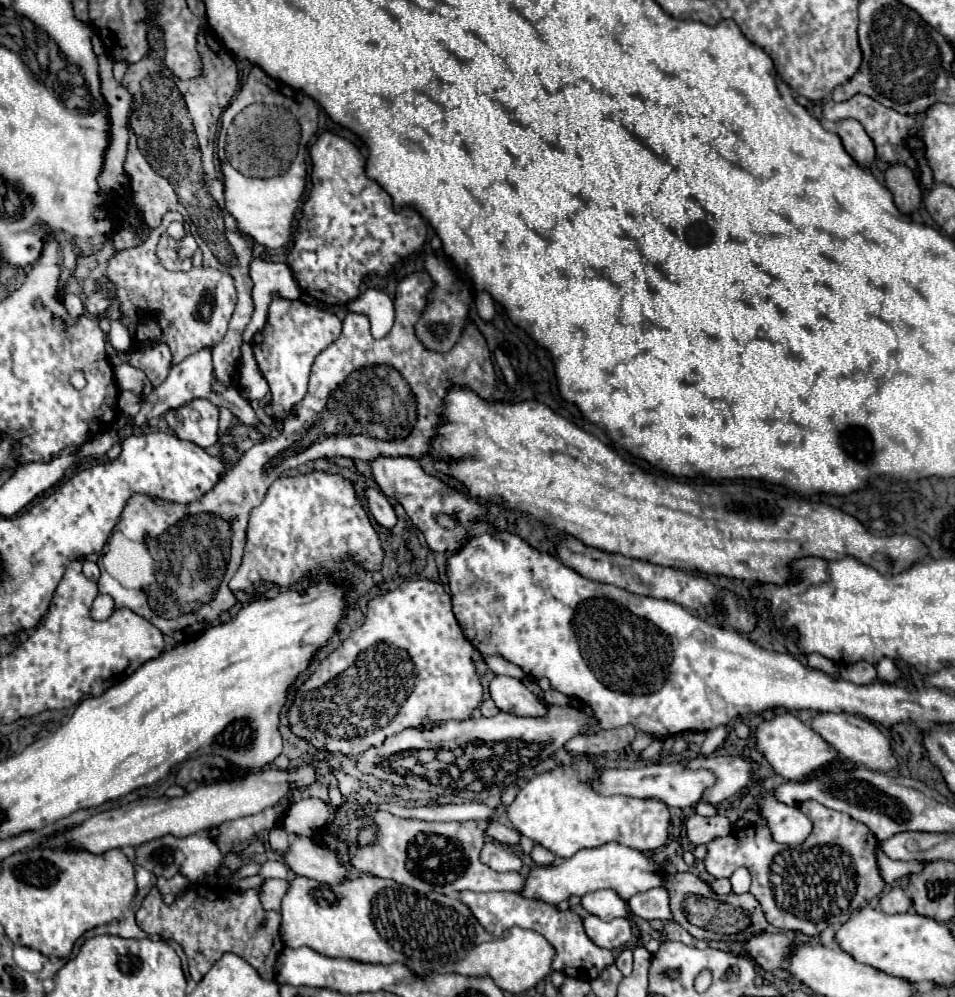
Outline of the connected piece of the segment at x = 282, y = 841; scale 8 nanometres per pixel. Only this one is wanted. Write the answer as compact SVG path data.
M274 827L272 833L268 831L268 841L270 841L270 847L272 847L274 851L282 853L282 851L286 849L286 845L288 845L288 833L282 831L280 827Z

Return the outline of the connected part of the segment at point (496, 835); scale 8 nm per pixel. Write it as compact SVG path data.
M488 821L486 835L500 841L500 843L506 843L506 845L516 845L520 841L518 833L512 827L506 827L506 825L498 823L498 821Z

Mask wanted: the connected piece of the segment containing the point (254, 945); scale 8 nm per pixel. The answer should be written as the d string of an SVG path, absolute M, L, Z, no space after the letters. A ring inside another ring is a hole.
M206 885L206 897L200 891L188 887L182 891L172 905L162 901L158 887L152 887L144 903L136 911L136 923L148 935L160 935L162 939L174 939L188 957L190 975L194 981L200 981L210 967L224 955L234 953L246 959L262 979L274 979L274 961L284 949L280 939L280 913L266 911L260 903L260 889L234 889L222 885Z

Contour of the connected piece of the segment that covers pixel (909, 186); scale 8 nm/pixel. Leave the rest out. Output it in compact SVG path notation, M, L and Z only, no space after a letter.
M892 165L886 171L886 187L890 189L896 207L902 215L912 215L920 209L922 191L914 173L906 165Z

